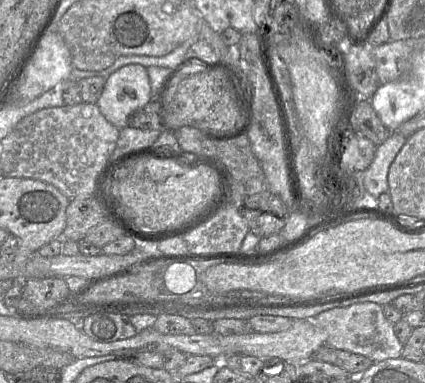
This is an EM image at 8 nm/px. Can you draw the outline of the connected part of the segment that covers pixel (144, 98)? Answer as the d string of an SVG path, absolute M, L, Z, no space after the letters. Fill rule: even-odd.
M140 64L125 65L106 78L96 105L108 122L122 129L136 111L152 101L147 68Z

